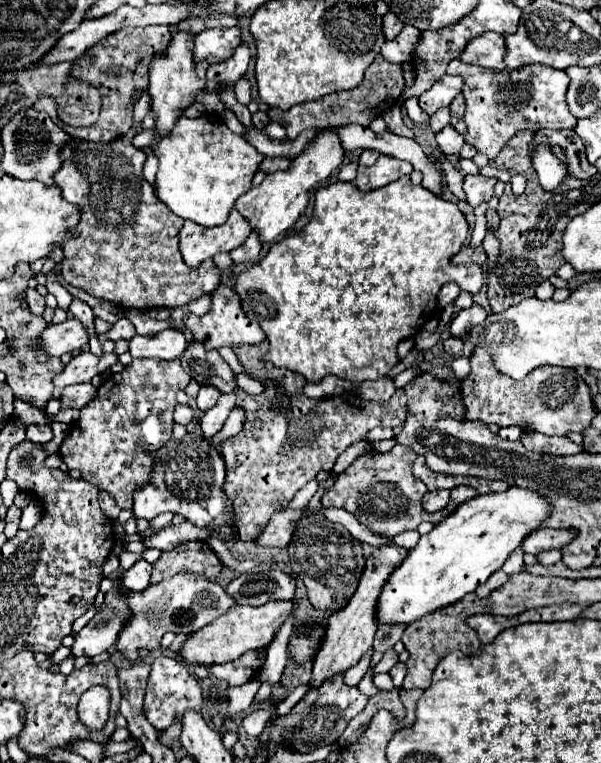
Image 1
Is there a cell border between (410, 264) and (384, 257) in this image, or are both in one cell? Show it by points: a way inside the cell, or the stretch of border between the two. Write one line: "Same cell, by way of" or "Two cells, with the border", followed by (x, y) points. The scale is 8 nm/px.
Same cell, by way of (399, 243)

